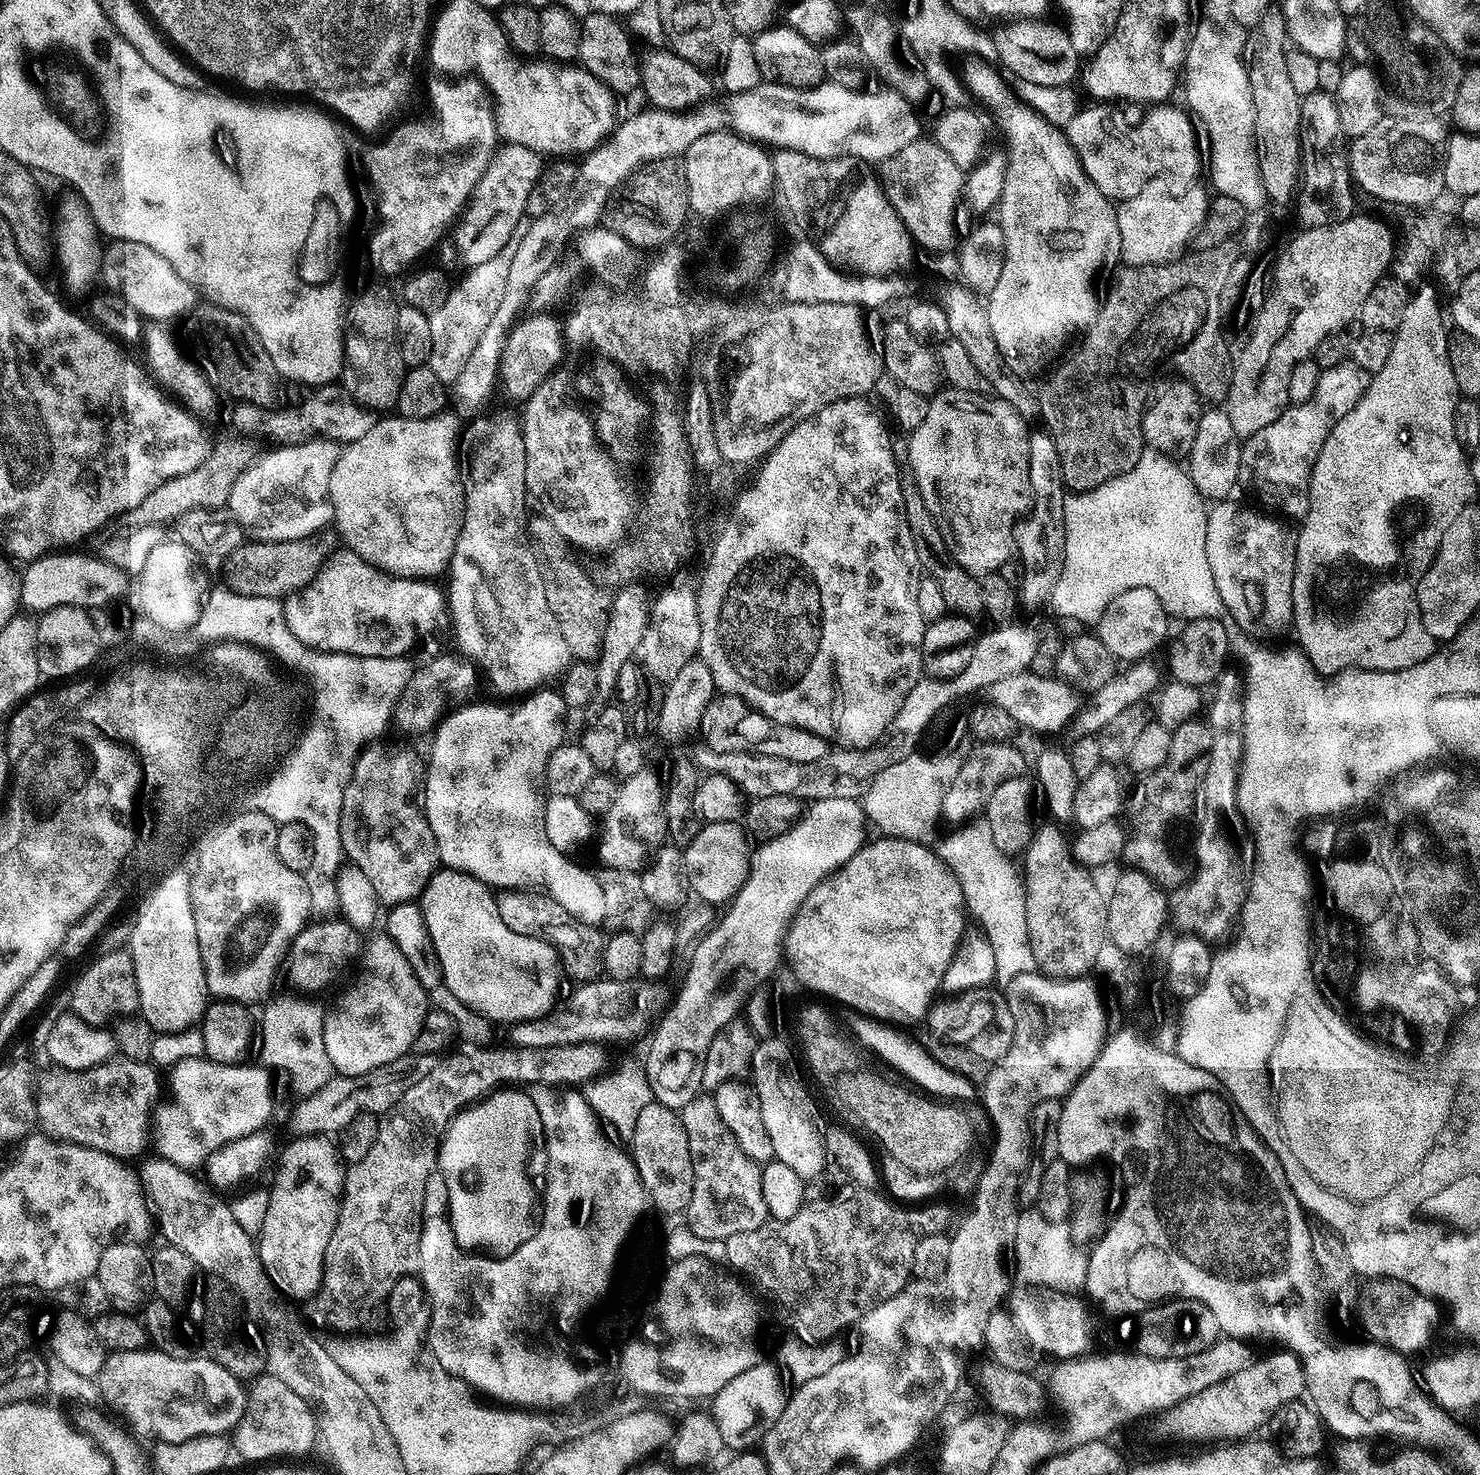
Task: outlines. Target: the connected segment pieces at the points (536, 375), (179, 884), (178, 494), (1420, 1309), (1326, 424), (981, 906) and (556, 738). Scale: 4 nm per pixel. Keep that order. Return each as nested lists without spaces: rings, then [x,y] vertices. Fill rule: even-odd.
[[[528,314],[512,327],[508,340],[501,349],[499,366],[502,374],[499,383],[517,402],[533,396],[541,387],[540,384],[560,364],[564,356],[566,341],[561,321],[556,321],[552,314]]]
[[[185,873],[166,877],[145,898],[132,928],[130,951],[140,995],[138,1012],[156,1034],[179,1034],[195,1029],[210,1003],[198,934],[194,930],[189,883]]]
[[[233,434],[229,440],[220,440],[211,445],[208,457],[202,462],[202,466],[194,466],[194,470],[187,474],[178,474],[178,478],[170,478],[158,486],[158,490],[150,490],[134,510],[124,513],[122,517],[125,529],[137,528],[138,526],[150,526],[158,524],[169,525],[184,512],[190,510],[206,510],[214,512],[223,509],[228,502],[228,495],[238,482],[238,478],[249,468],[258,457],[256,450],[257,442],[251,435]]]
[[[1368,1278],[1363,1283],[1359,1285],[1356,1294],[1354,1312],[1360,1315],[1360,1324],[1367,1335],[1365,1337],[1405,1356],[1422,1349],[1436,1328],[1441,1307],[1428,1296],[1403,1284],[1401,1280]]]
[[[1351,362],[1323,369],[1317,380],[1317,388],[1308,401],[1285,408],[1284,413],[1277,420],[1270,422],[1270,426],[1266,426],[1266,430],[1243,441],[1240,453],[1239,485],[1242,488],[1250,488],[1251,492],[1265,505],[1262,505],[1265,509],[1272,508],[1290,518],[1302,520],[1309,511],[1309,484],[1312,481],[1313,464],[1322,454],[1322,446],[1330,430],[1343,416],[1350,414],[1350,410],[1358,406],[1362,394],[1366,394],[1369,379],[1369,372]]]
[[[973,818],[962,824],[949,840],[938,848],[943,864],[955,874],[962,886],[964,906],[976,915],[979,931],[990,942],[994,950],[996,980],[1007,986],[1018,974],[1037,971],[1034,950],[1030,950],[1026,930],[1026,890],[1023,875],[1013,861],[994,846],[994,834],[987,818]]]
[[[559,691],[554,692],[540,692],[535,696],[529,697],[528,702],[522,703],[514,712],[508,710],[496,710],[482,704],[476,704],[473,708],[464,708],[468,706],[460,706],[457,712],[449,711],[447,715],[441,719],[440,723],[434,729],[432,740],[432,757],[427,757],[426,771],[424,773],[424,782],[422,785],[422,807],[424,809],[424,817],[430,822],[430,830],[434,830],[434,838],[436,839],[436,849],[440,855],[440,864],[446,868],[452,868],[456,872],[465,872],[471,876],[476,872],[484,872],[484,876],[480,879],[483,884],[491,886],[495,880],[532,880],[534,874],[542,872],[542,866],[556,858],[559,850],[555,849],[547,840],[546,829],[544,828],[544,803],[545,793],[539,792],[542,788],[542,777],[544,774],[544,767],[547,764],[548,756],[554,751],[557,746],[562,742],[560,736],[560,719],[567,713],[569,714],[570,708],[564,704],[564,700]],[[491,728],[497,728],[500,731],[500,749],[496,752],[496,768],[489,770],[485,776],[475,776],[472,773],[472,768],[468,764],[463,764],[460,760],[488,760],[492,756],[492,752],[488,749],[488,740],[484,737],[484,732],[488,732]]]

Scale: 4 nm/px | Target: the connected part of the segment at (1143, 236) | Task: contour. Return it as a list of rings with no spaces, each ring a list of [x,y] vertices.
[[[1155,183],[1142,186],[1134,198],[1126,198],[1115,205],[1118,234],[1120,235],[1119,259],[1130,266],[1150,266],[1151,264],[1168,264],[1172,260],[1179,260],[1185,255],[1191,245],[1192,236],[1203,222],[1208,212],[1209,197],[1200,192],[1184,192],[1181,196],[1171,196],[1168,192],[1156,188]]]

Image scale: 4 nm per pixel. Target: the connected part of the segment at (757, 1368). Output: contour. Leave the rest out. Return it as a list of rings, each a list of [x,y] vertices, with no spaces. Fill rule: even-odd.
[[[762,1360],[732,1378],[718,1394],[711,1397],[710,1414],[727,1449],[741,1452],[755,1447],[781,1417],[787,1404],[788,1390],[784,1388],[783,1375],[779,1367],[773,1364],[767,1364],[767,1361]]]

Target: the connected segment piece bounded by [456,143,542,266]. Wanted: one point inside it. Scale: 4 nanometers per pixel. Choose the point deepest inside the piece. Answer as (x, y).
(494, 210)

